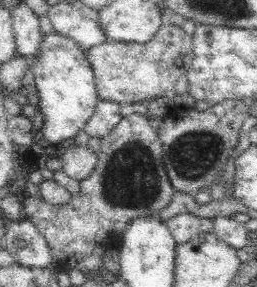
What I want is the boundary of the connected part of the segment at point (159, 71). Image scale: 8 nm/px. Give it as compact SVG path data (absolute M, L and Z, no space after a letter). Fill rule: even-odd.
M163 23L147 43L105 40L86 53L94 71L99 99L118 104L161 99L164 91L173 89L194 59L191 35L183 30L183 26L167 23Z

